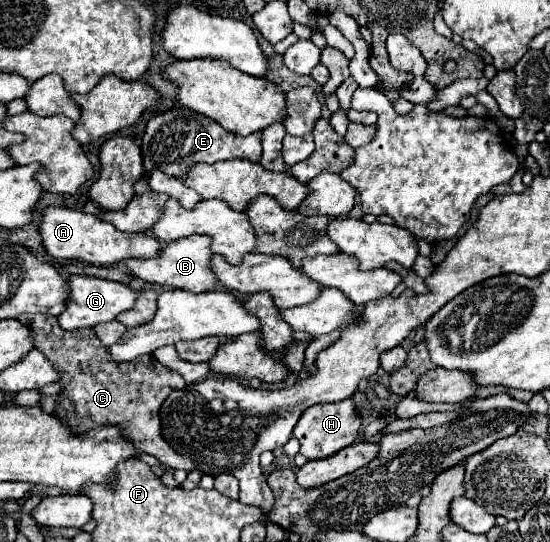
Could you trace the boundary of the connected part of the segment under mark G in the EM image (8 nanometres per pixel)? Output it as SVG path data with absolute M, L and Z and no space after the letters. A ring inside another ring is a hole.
M69 276L67 284L69 284L69 296L65 300L65 310L57 316L57 324L63 330L93 328L95 324L111 322L115 320L119 312L129 310L139 296L139 292L133 292L125 284L103 280L103 278L93 278L93 276Z

